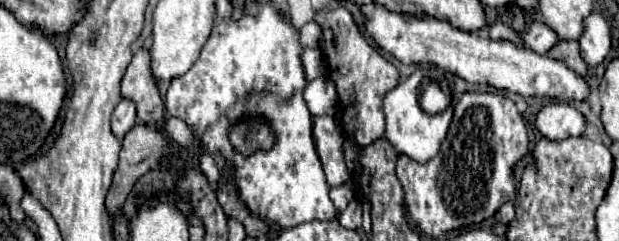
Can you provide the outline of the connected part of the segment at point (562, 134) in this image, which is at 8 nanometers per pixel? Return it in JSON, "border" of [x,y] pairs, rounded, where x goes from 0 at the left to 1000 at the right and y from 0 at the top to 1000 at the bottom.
{"border":[[[921,427],[879,436],[866,485],[869,552],[885,585],[908,585],[943,552],[943,485]]]}

